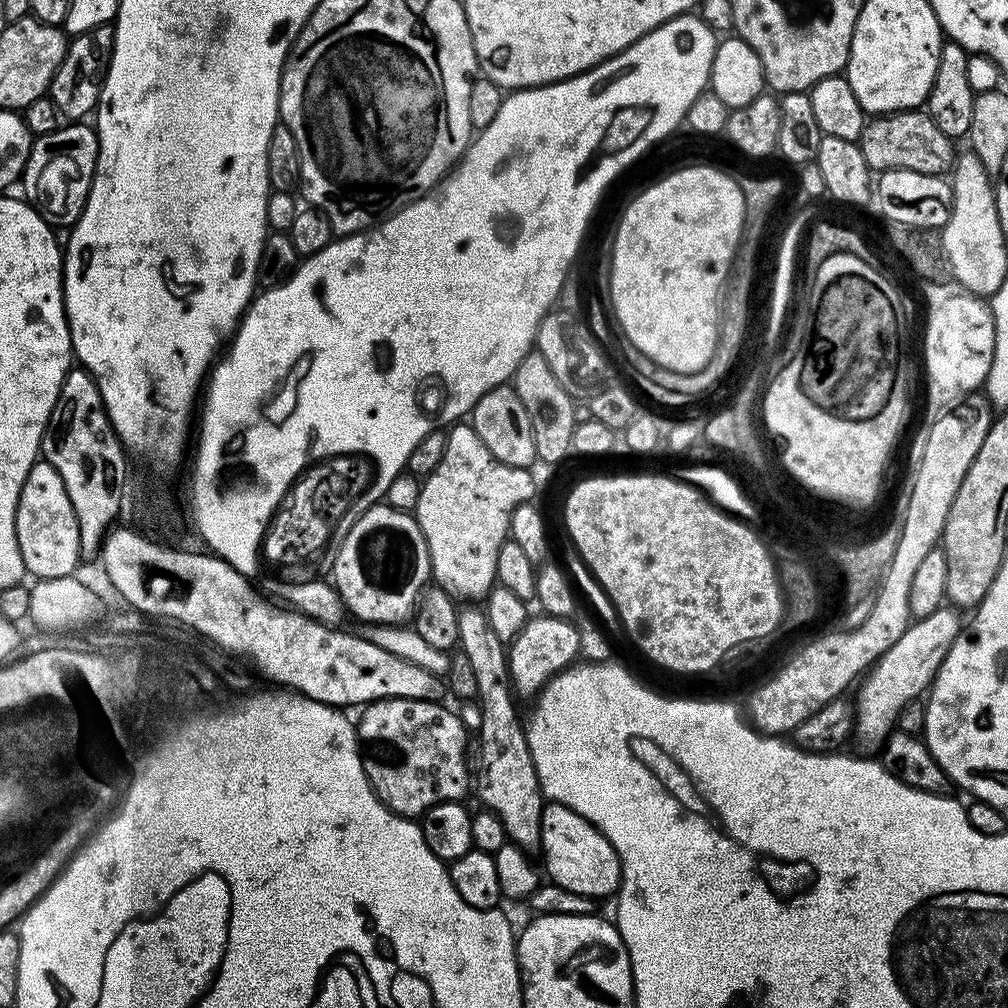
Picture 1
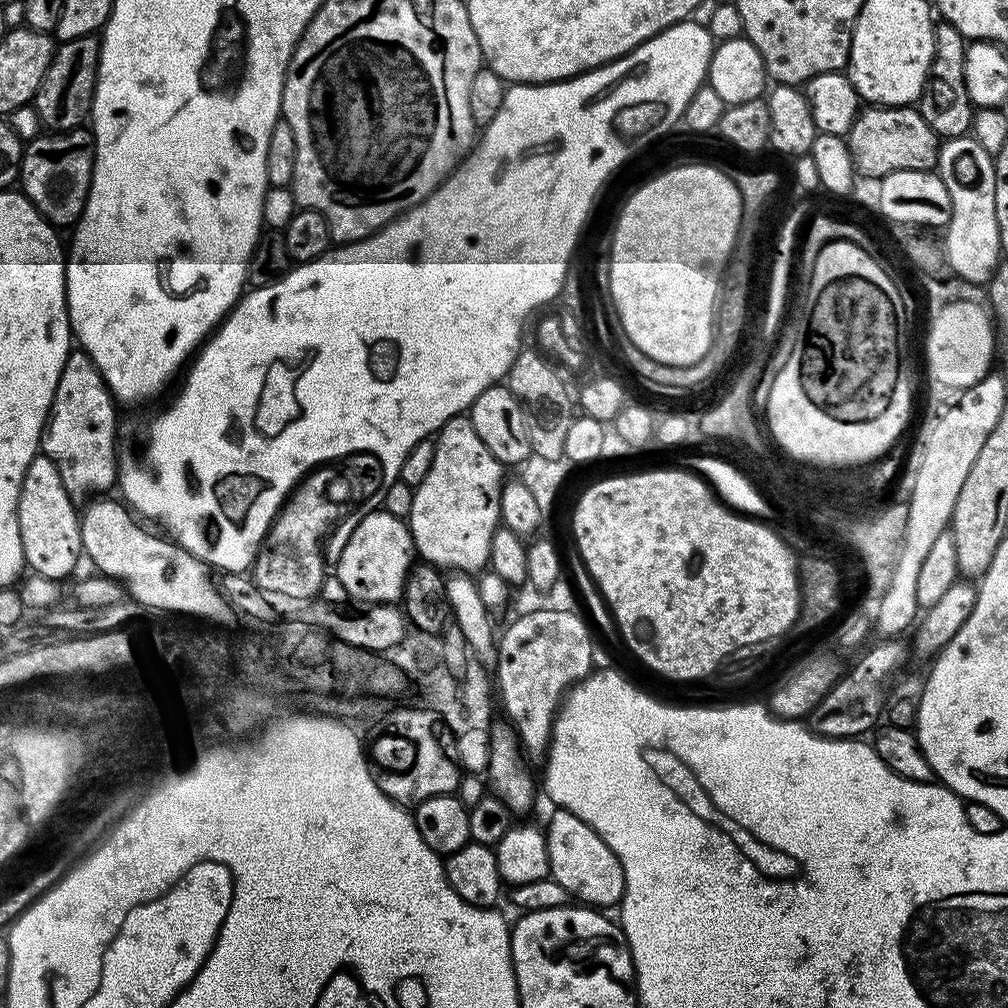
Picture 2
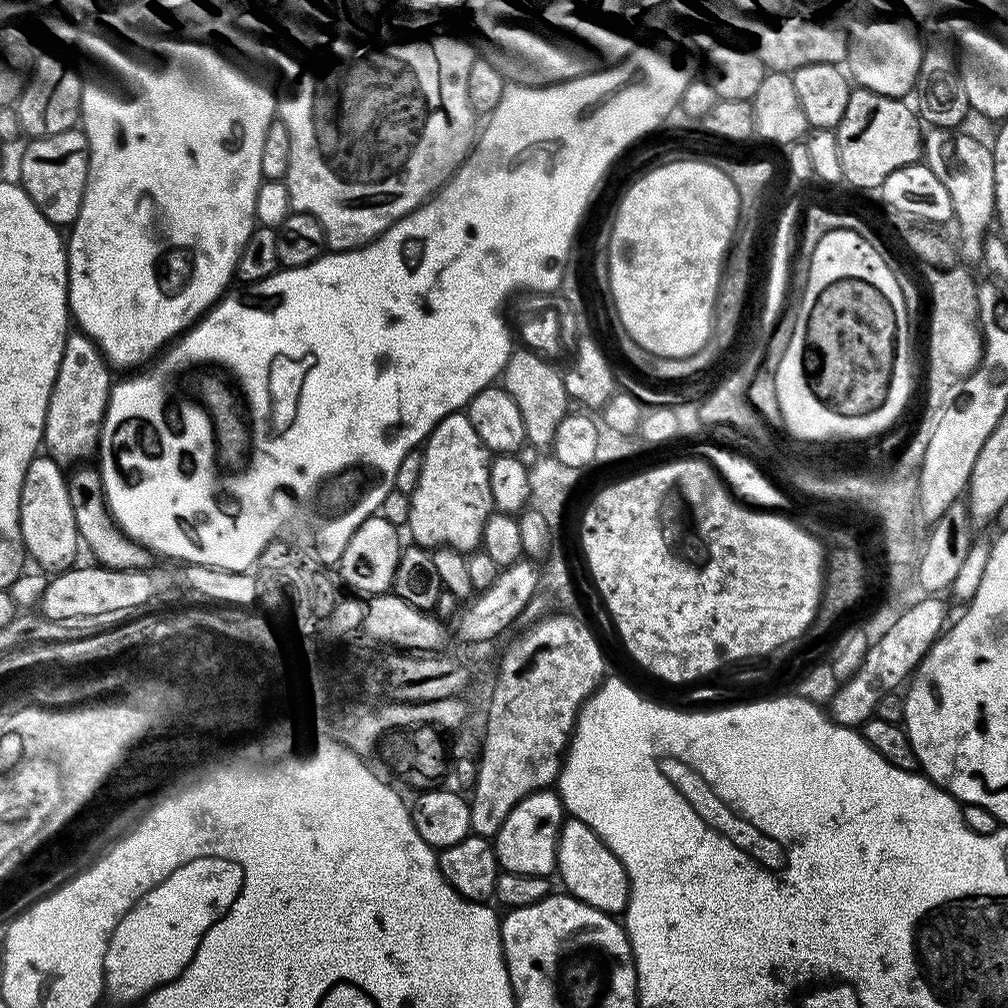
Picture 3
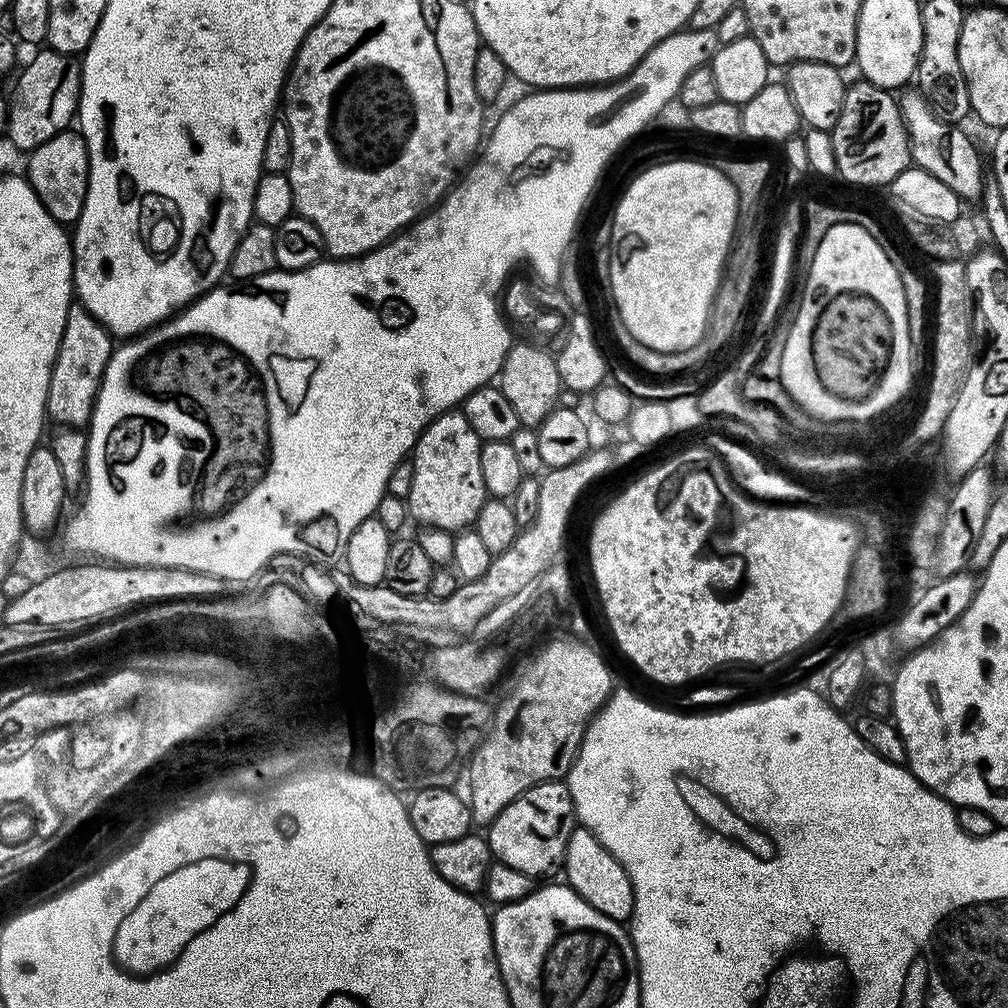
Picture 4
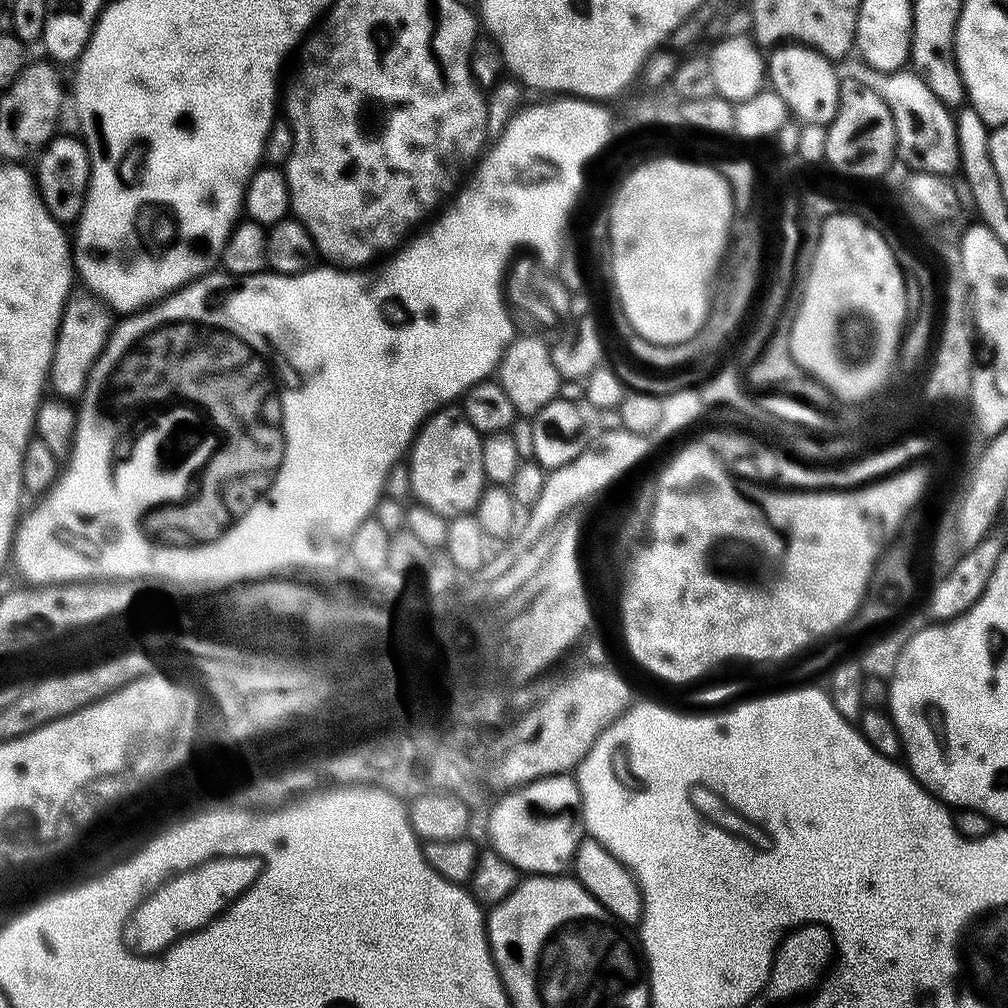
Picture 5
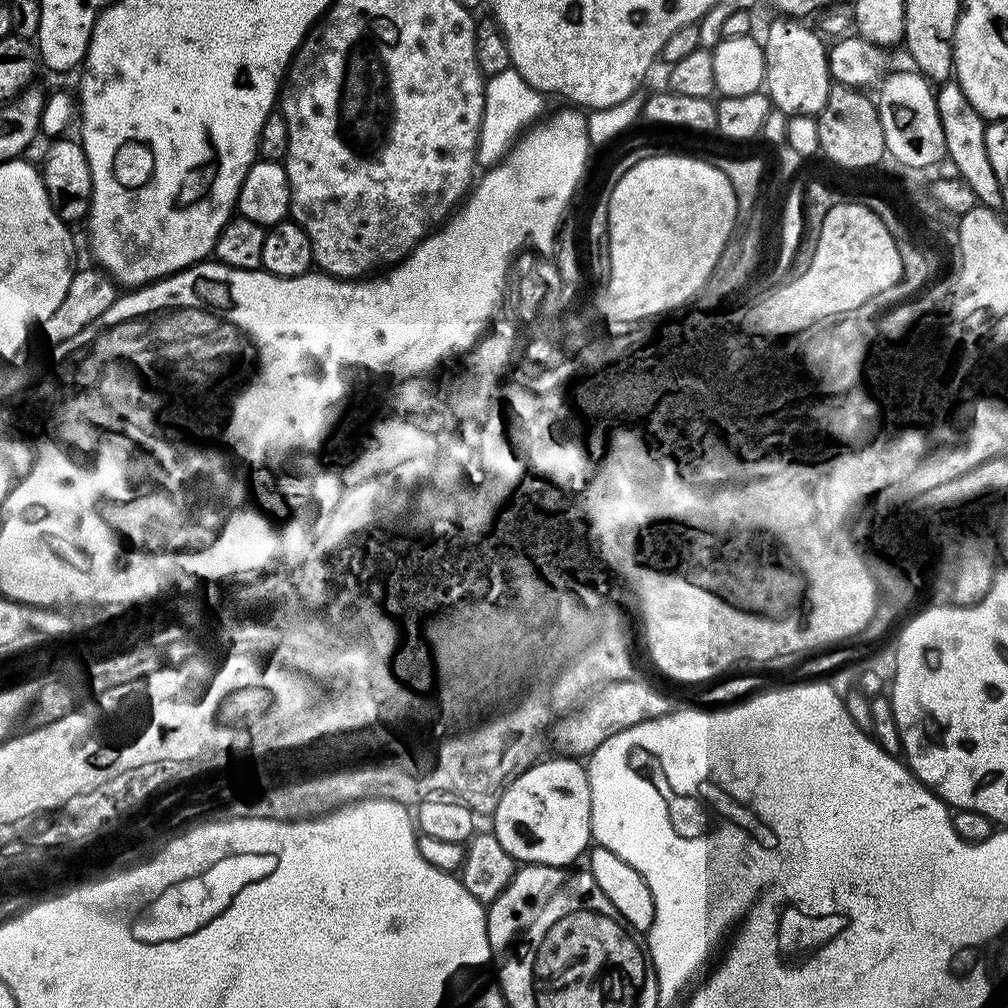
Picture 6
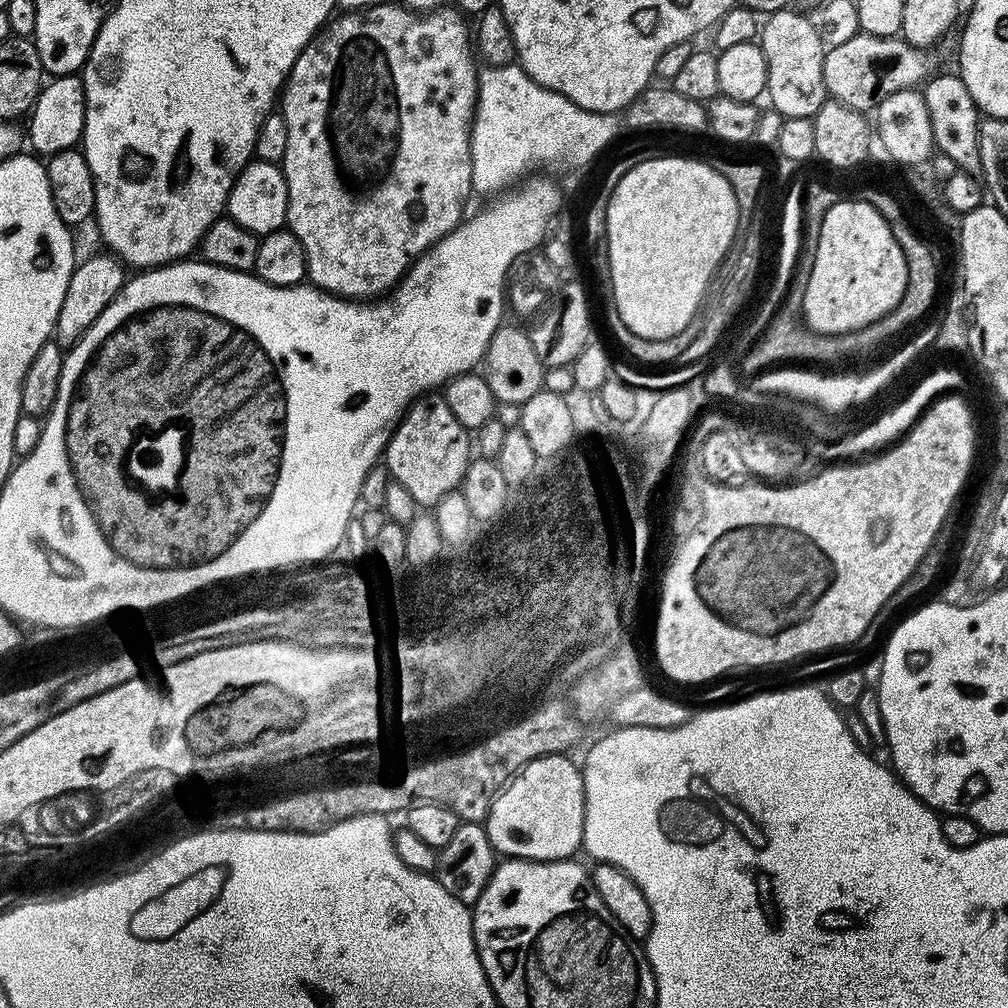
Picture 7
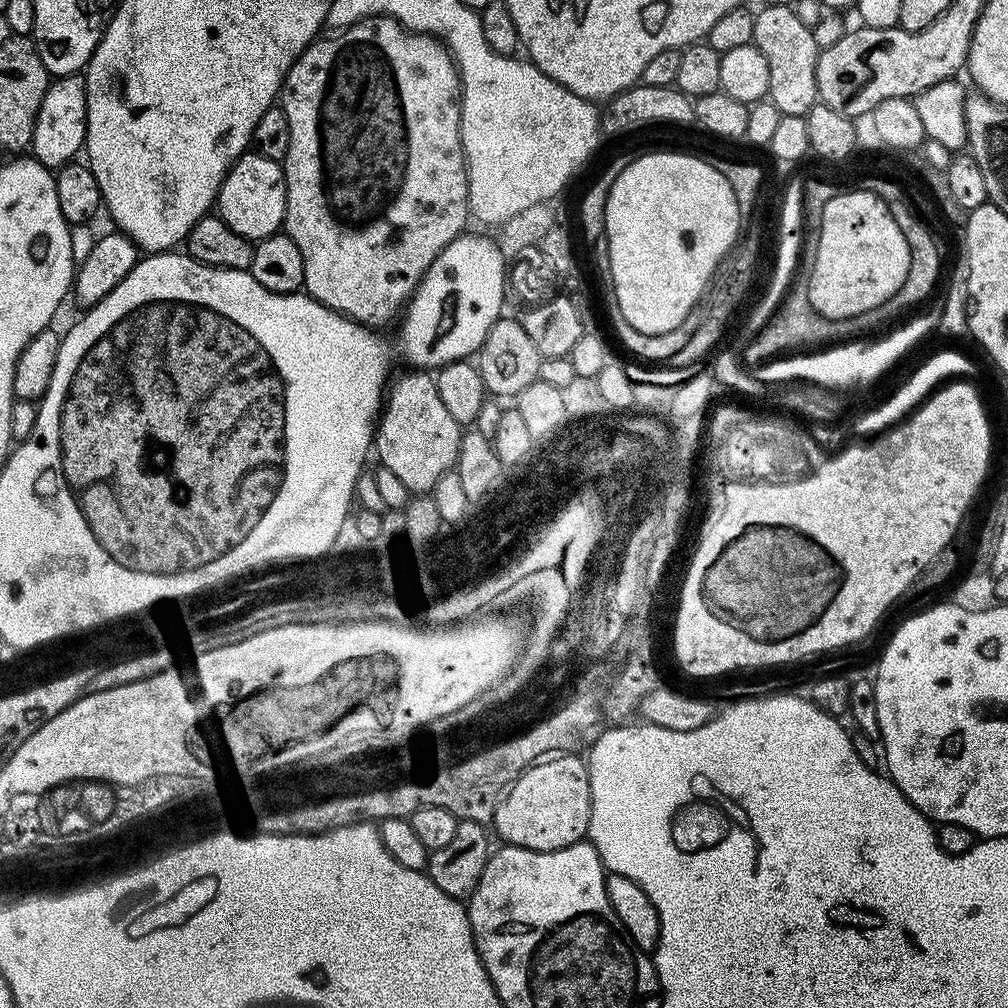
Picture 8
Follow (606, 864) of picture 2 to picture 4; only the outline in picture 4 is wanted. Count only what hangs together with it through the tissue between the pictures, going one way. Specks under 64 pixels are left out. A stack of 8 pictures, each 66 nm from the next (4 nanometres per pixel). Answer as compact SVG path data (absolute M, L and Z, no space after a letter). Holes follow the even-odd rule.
M578 826L570 834L568 845L564 851L562 869L568 877L566 883L579 894L594 910L606 914L606 918L628 922L634 910L634 890L624 865L610 854L608 844L597 836L593 829Z

